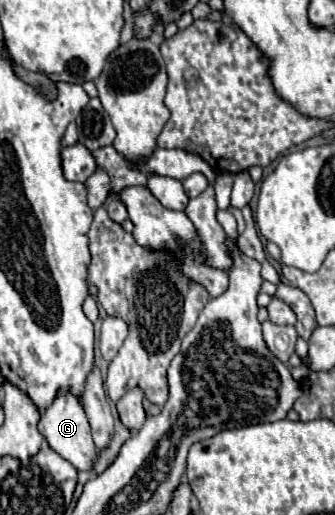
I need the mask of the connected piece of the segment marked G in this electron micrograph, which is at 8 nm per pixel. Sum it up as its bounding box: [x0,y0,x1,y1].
[38,391,96,471]

